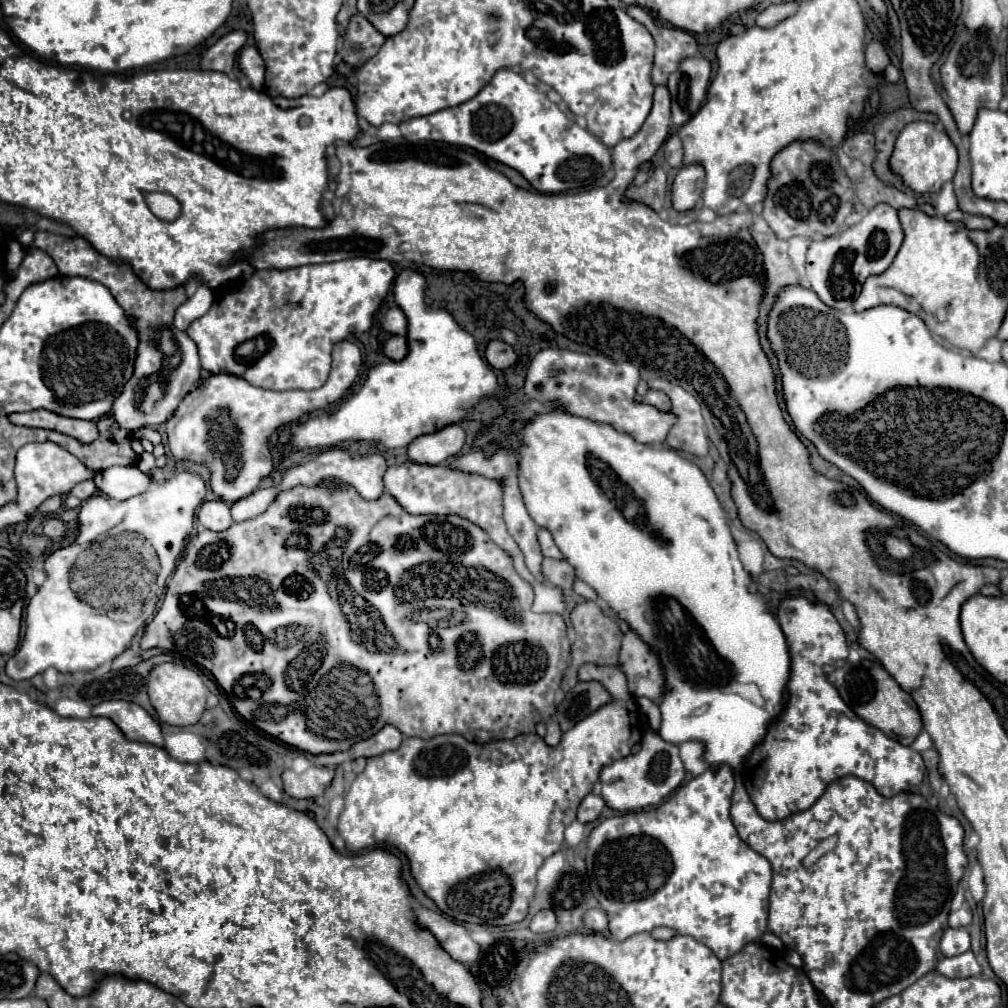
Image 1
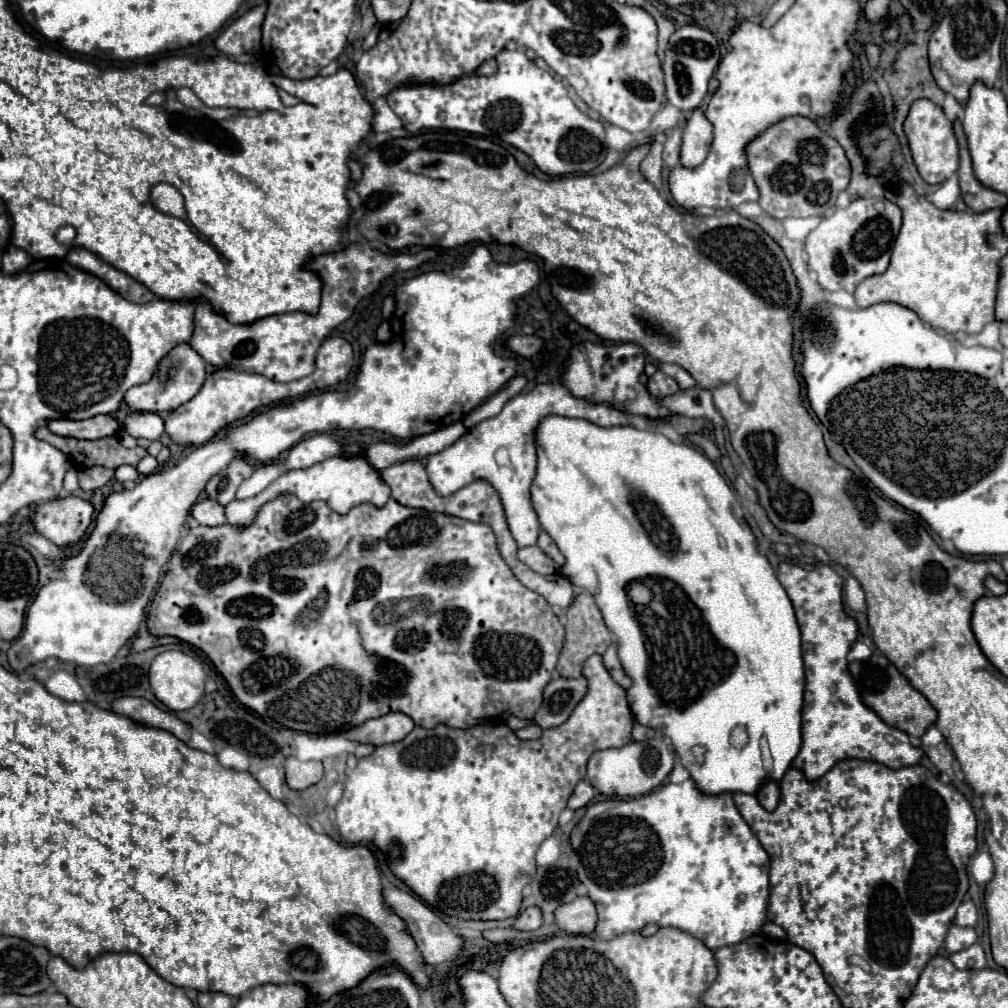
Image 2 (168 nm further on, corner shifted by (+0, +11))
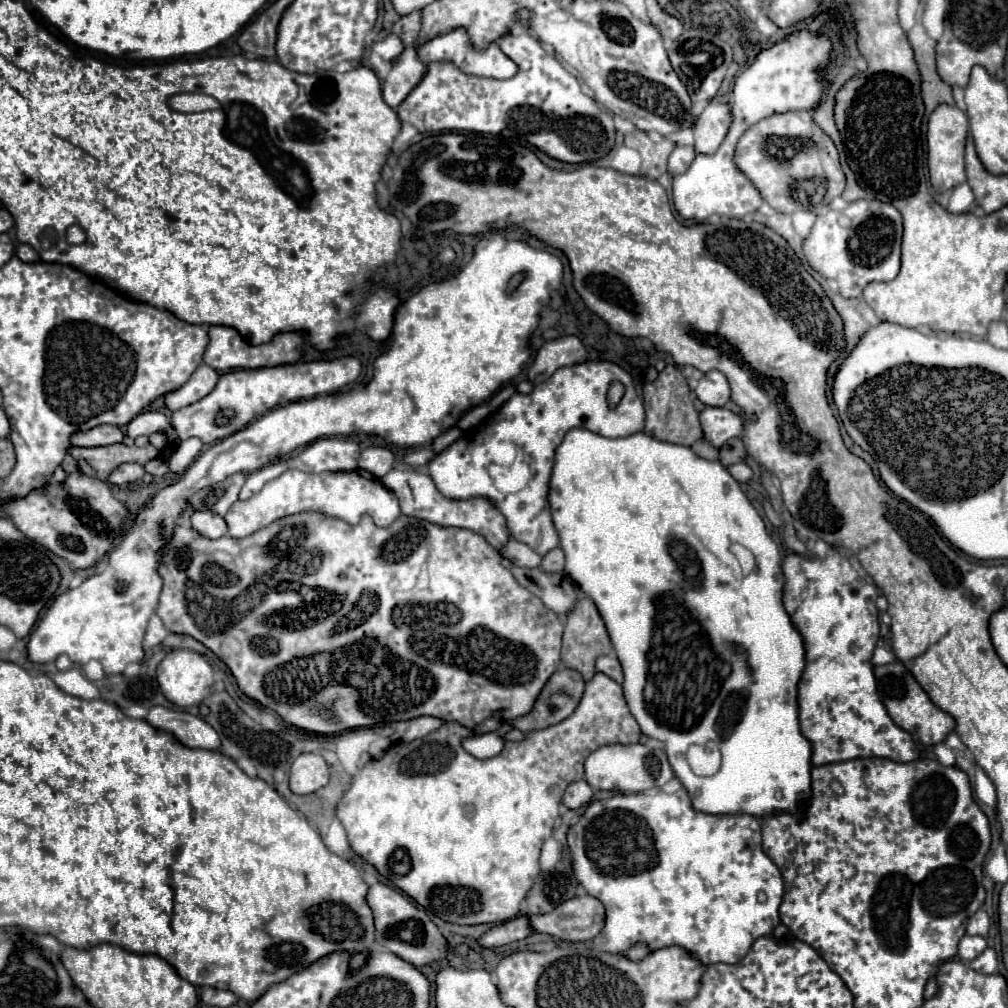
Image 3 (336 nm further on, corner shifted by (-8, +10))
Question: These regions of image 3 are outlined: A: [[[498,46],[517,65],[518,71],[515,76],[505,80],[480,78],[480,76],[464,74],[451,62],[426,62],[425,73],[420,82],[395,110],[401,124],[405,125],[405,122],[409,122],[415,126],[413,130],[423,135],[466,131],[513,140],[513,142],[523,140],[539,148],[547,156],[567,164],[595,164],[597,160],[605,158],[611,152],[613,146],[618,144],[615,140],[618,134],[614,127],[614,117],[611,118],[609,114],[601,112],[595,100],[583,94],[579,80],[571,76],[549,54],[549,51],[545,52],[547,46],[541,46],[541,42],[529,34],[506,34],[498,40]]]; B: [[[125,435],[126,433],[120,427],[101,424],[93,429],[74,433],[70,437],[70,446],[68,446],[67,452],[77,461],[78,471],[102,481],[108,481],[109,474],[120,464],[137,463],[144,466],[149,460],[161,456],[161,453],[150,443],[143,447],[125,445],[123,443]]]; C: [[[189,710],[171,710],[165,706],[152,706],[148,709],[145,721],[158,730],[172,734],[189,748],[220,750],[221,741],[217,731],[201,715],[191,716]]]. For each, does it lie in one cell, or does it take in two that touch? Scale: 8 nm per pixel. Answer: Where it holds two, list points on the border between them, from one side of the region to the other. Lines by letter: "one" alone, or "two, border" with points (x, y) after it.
A: one
B: two, border (122, 443), (118, 442), (94, 447), (70, 445)
C: one

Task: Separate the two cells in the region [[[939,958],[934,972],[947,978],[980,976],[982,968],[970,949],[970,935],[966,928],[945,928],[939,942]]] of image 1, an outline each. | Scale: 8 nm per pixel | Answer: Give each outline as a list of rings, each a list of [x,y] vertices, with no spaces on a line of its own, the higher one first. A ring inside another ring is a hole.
[[[945,928],[939,942],[939,954],[942,957],[957,956],[970,949],[970,935],[966,928]]]
[[[971,949],[967,952],[962,952],[962,954],[957,954],[957,956],[939,956],[934,972],[937,975],[952,979],[980,976],[982,968],[977,961]]]

